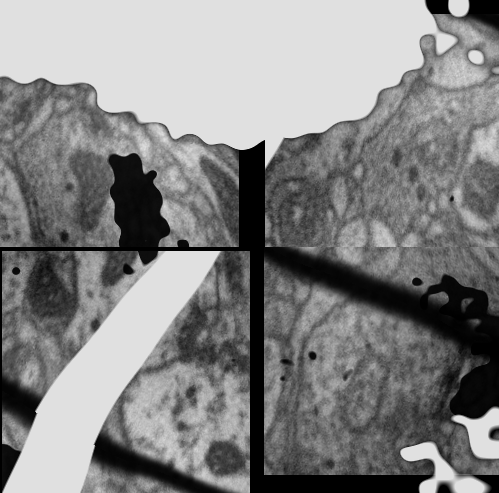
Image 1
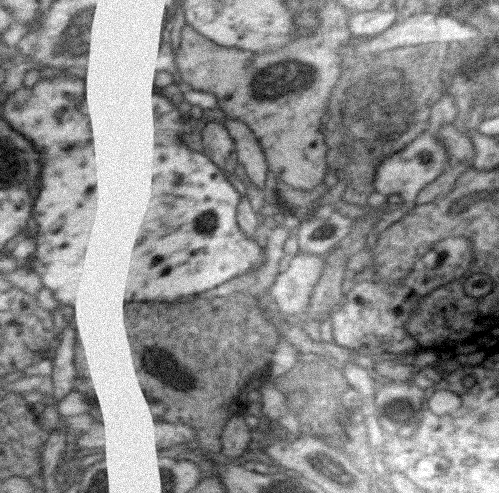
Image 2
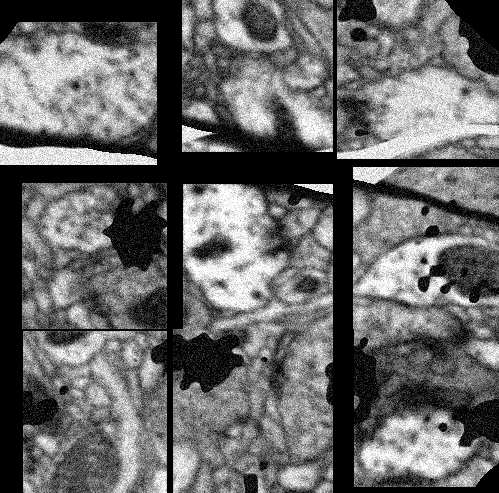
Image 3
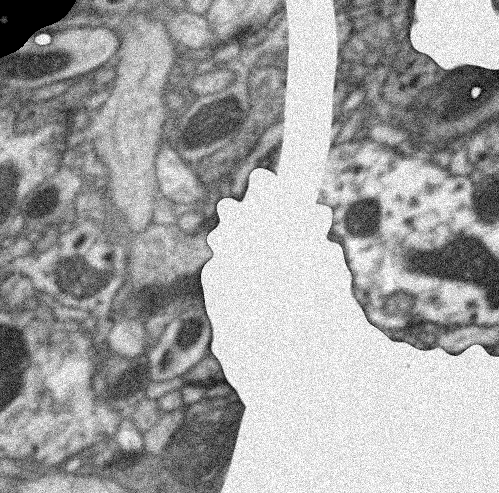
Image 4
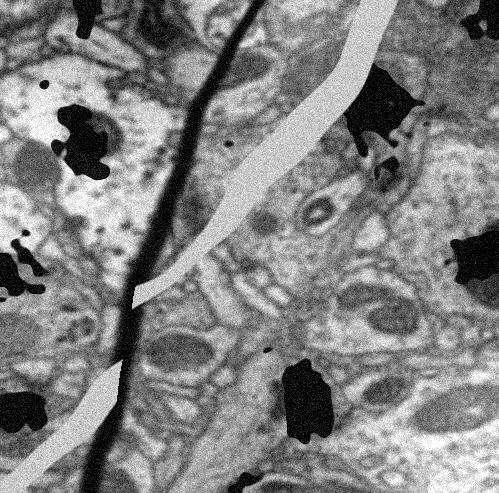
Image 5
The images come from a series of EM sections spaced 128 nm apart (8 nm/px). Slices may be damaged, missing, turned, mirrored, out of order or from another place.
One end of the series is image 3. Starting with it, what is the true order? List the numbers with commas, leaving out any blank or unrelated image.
3, 1, 2, 5, 4

